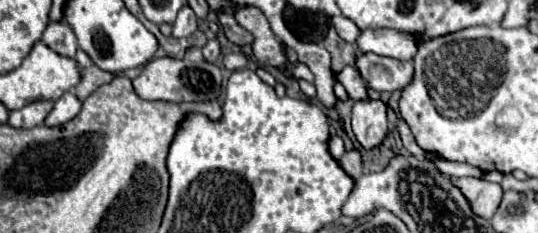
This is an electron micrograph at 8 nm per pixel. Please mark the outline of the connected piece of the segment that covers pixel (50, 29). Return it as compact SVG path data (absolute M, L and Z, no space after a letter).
M64 21L64 23L48 23L42 41L56 53L64 55L64 57L74 57L78 51L78 41L76 35L72 31L72 27Z

